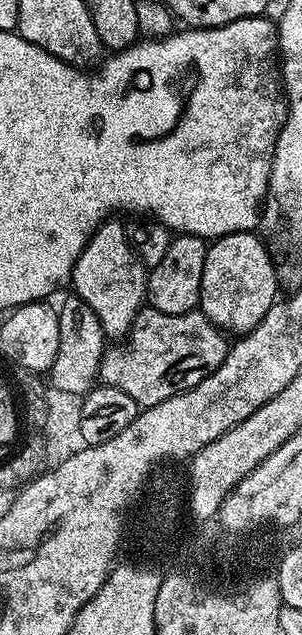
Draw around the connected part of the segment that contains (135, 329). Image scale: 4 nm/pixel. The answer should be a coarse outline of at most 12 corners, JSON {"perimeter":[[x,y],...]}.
{"perimeter":[[143,308],[98,381],[140,407],[225,363],[225,335],[201,311]]}

